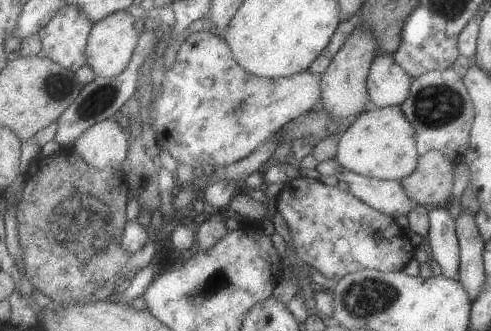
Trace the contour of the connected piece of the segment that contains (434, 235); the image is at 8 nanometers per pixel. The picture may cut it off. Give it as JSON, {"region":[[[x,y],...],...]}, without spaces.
{"region":[[[446,206],[429,208],[429,220],[429,232],[425,239],[429,253],[440,264],[445,278],[459,281],[461,256],[456,220]]]}

